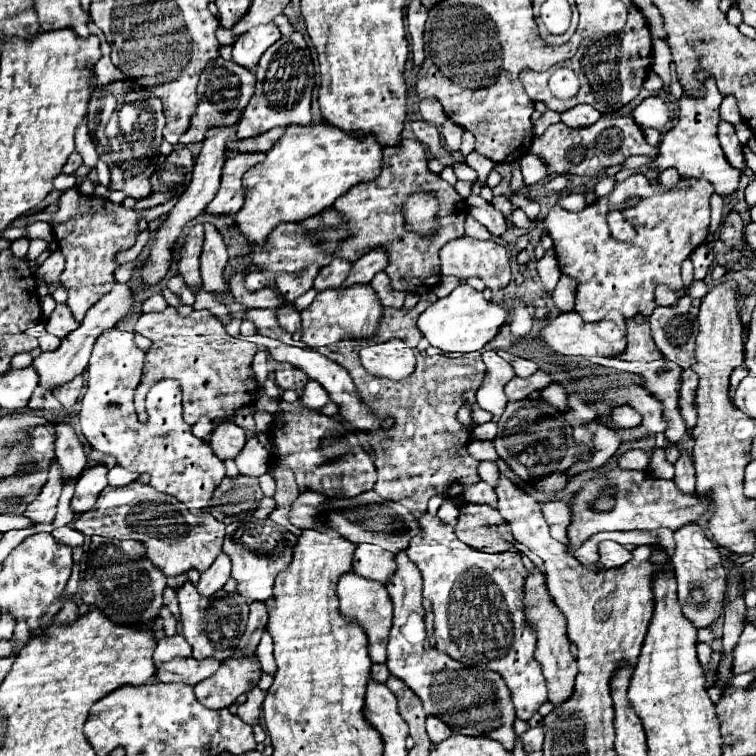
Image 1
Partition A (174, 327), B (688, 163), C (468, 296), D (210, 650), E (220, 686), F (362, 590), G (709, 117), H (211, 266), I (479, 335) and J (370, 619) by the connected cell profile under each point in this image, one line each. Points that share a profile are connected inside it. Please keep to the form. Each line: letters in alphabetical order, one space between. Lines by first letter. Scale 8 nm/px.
A
B G
C I
D
E
F J
H

